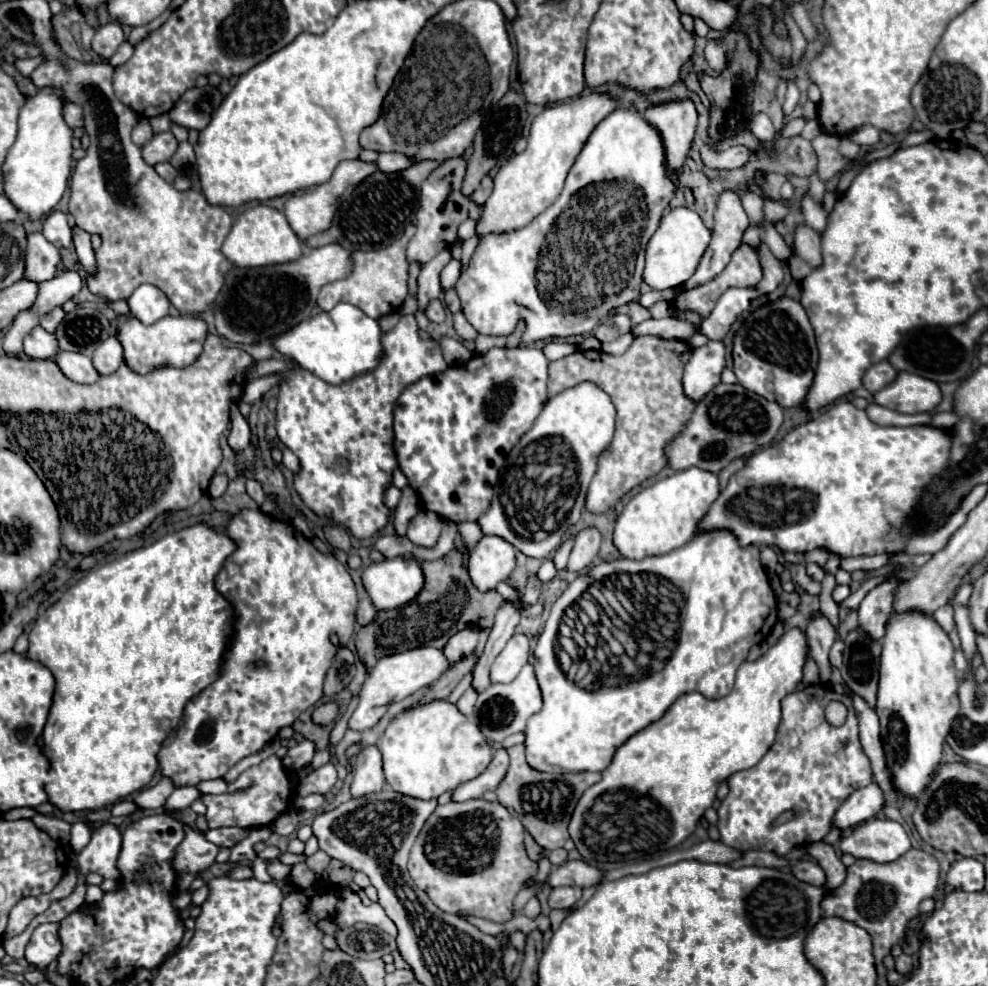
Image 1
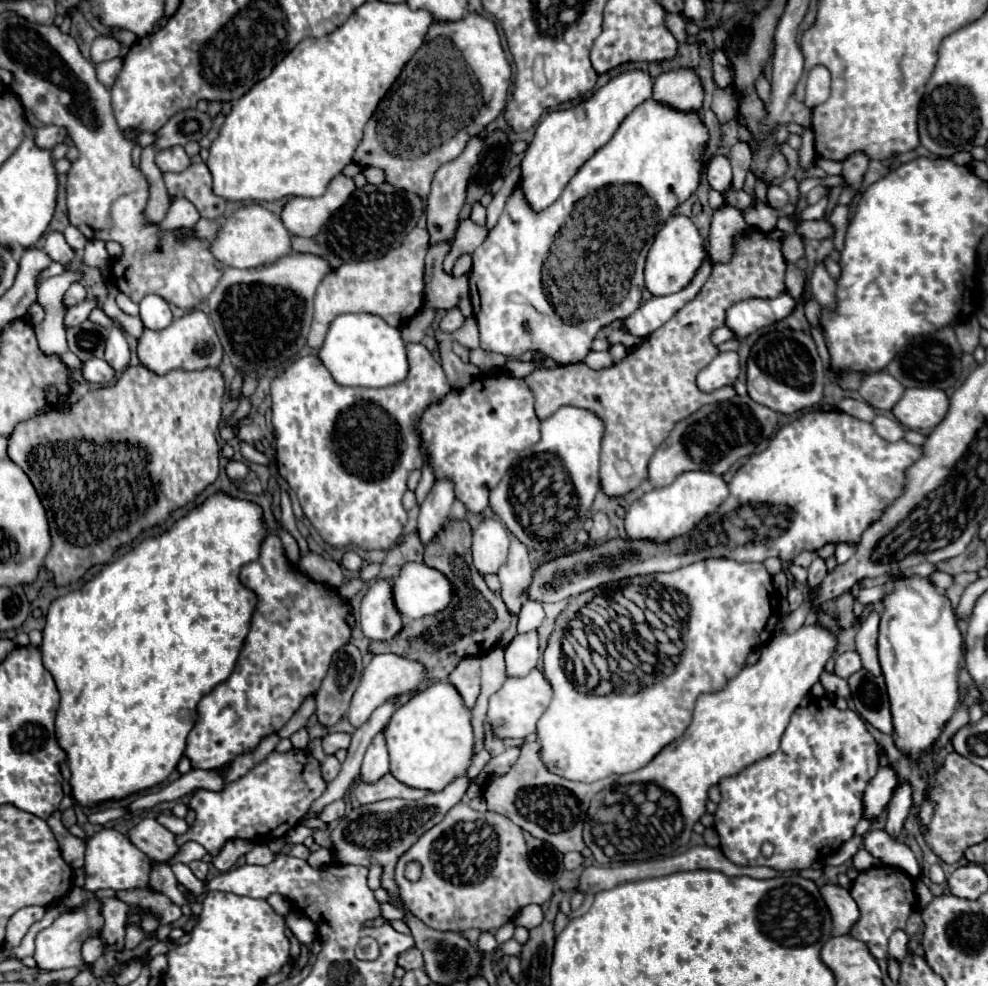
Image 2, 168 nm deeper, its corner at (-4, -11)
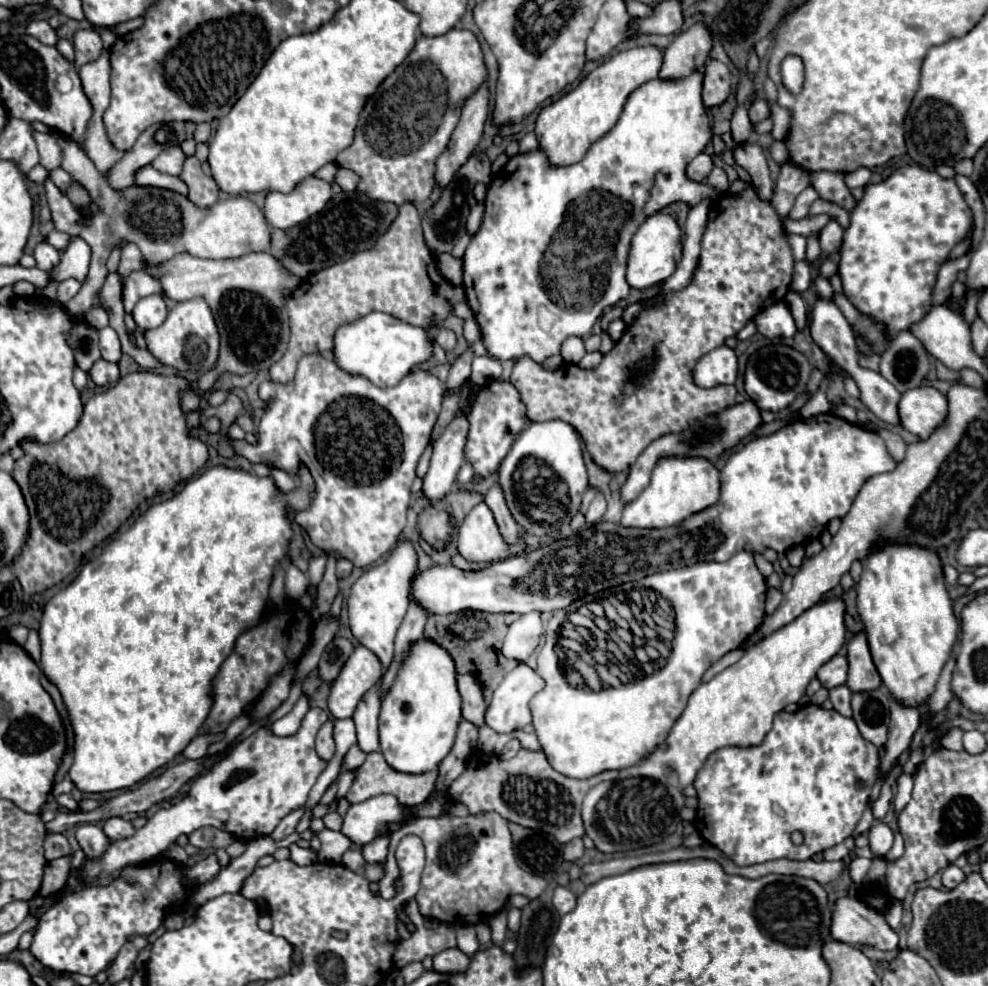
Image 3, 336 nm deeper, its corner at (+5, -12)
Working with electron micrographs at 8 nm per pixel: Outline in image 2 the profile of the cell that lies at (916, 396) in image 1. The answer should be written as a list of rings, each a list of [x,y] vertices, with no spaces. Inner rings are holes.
[[[906,389],[892,413],[906,429],[934,429],[948,411],[948,397],[942,389]]]

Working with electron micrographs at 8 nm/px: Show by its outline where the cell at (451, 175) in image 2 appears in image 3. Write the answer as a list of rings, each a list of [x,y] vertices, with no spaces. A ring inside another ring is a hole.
[[[487,82],[465,102],[461,120],[451,136],[447,150],[437,158],[435,164],[435,184],[439,190],[445,190],[453,180],[455,172],[467,162],[475,146],[483,136],[483,126],[487,120]]]

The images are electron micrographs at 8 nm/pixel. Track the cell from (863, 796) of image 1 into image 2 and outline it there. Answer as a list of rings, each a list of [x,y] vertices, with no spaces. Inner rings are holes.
[[[880,765],[880,769],[876,771],[876,777],[872,777],[872,781],[868,783],[866,791],[864,791],[864,817],[878,817],[884,807],[890,803],[894,787],[898,783],[898,773],[892,765]]]

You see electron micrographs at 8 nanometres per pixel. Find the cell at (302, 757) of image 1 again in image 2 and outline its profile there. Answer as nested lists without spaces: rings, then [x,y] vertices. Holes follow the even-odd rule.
[[[328,733],[328,735],[322,739],[324,753],[336,753],[338,749],[348,749],[350,739],[352,739],[350,733]]]

